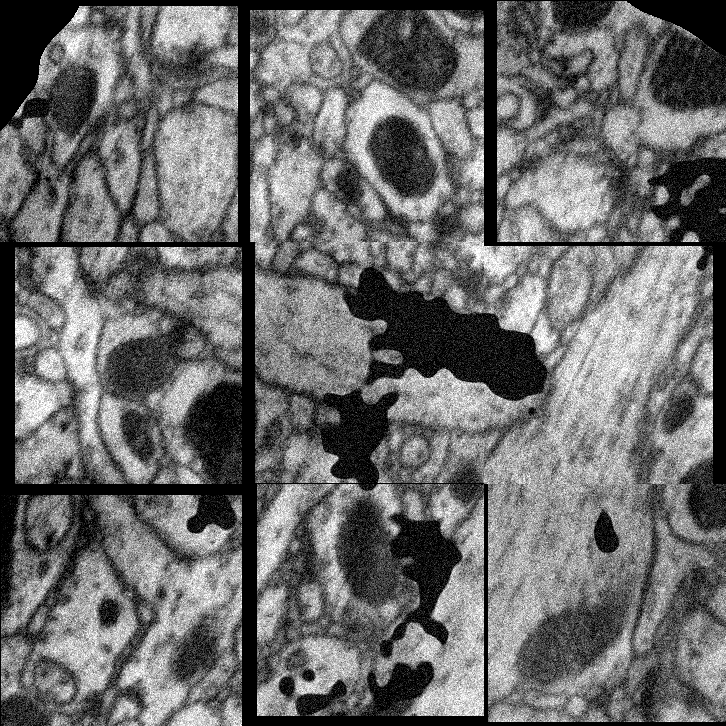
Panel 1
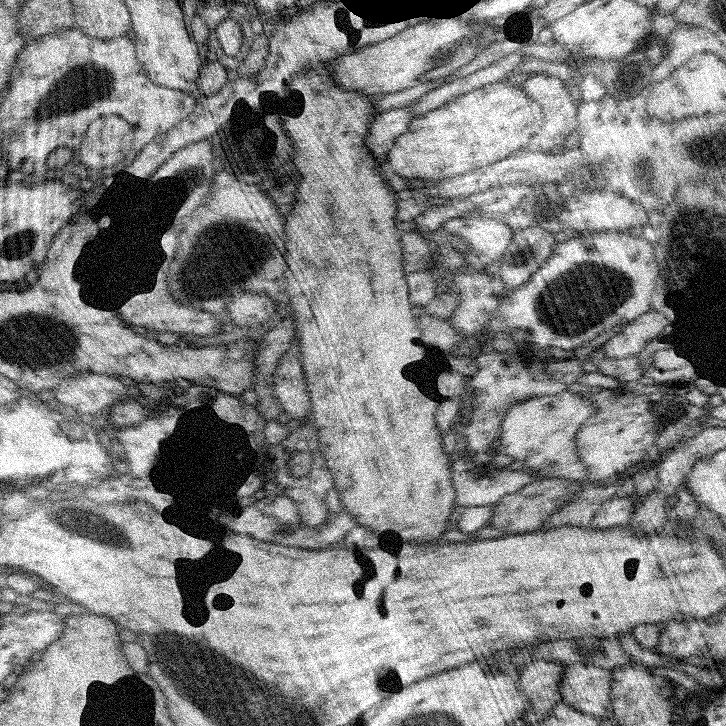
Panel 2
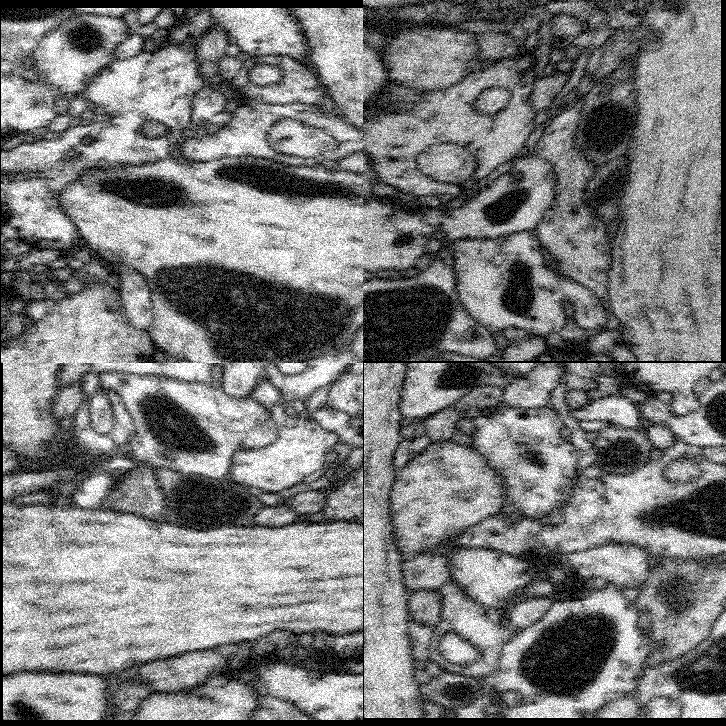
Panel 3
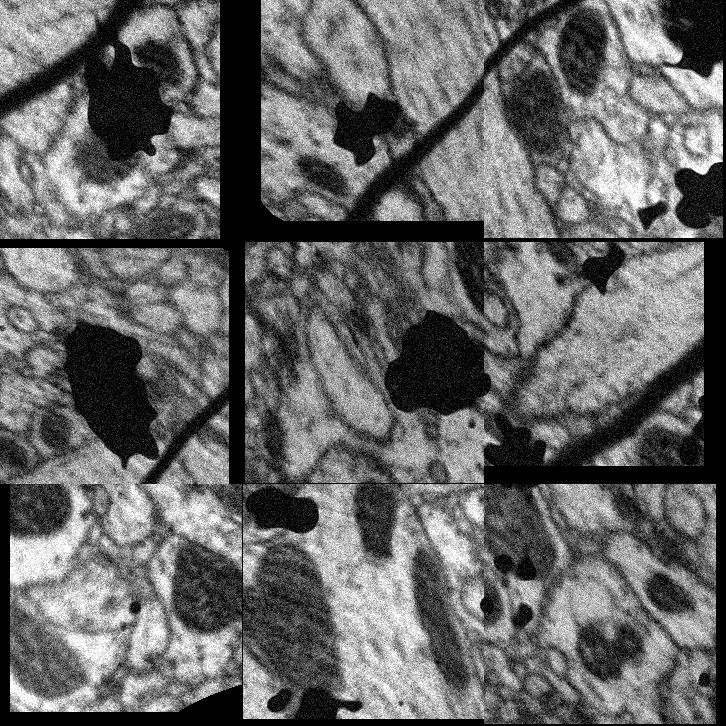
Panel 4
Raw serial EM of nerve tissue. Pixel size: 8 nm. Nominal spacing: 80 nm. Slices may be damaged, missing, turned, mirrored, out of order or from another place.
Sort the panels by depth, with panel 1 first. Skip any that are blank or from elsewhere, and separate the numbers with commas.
1, 2, 3, 4

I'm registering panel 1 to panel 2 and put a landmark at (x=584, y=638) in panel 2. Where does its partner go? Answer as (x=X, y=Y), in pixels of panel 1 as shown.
(x=698, y=318)

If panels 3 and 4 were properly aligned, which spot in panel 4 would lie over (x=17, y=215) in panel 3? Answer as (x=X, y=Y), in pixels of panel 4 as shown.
(x=292, y=388)

